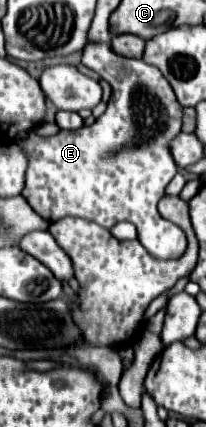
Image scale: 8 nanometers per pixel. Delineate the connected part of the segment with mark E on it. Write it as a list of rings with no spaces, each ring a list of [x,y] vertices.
[[[88,41],[82,63],[112,85],[108,109],[94,121],[92,127],[60,131],[52,137],[38,137],[34,131],[18,137],[18,145],[22,145],[22,149],[28,153],[28,171],[22,195],[48,223],[62,217],[82,217],[110,229],[120,221],[130,221],[138,229],[138,241],[150,255],[158,259],[178,259],[186,251],[186,235],[178,225],[162,219],[156,205],[166,193],[166,185],[178,171],[170,151],[170,141],[182,131],[182,105],[158,67],[148,65],[142,59],[122,57],[114,53],[108,43]]]

